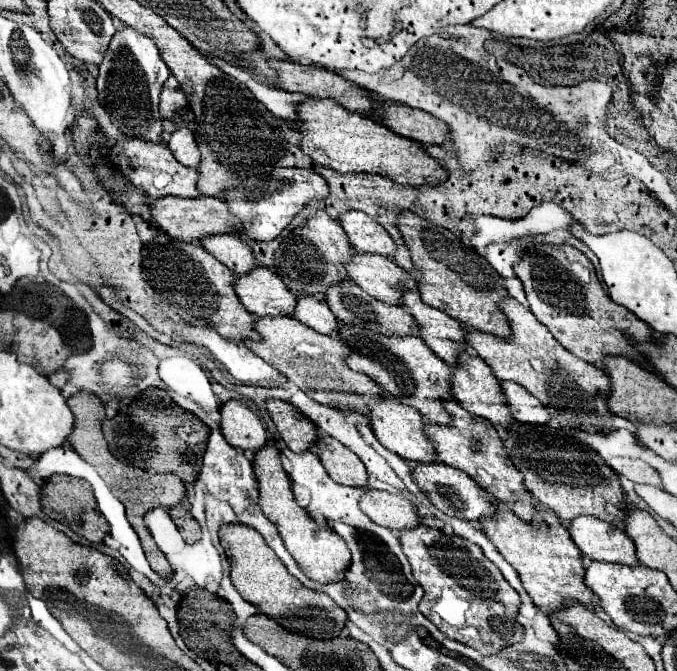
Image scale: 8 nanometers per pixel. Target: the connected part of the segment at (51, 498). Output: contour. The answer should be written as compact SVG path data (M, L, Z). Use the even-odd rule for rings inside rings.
M56 475L48 479L46 485L42 487L42 507L50 519L68 525L76 535L88 539L94 545L102 543L104 537L108 535L108 521L104 521L104 517L100 515L92 487L84 479L76 479L68 475Z

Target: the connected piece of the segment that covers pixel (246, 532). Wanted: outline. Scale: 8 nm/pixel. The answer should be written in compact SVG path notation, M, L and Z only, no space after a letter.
M240 523L222 525L220 543L230 561L232 583L248 603L258 607L264 615L270 615L270 619L280 623L286 631L314 639L334 639L340 635L348 619L346 611L326 593L304 589L302 583L288 573L284 563L266 545L264 537L256 529Z

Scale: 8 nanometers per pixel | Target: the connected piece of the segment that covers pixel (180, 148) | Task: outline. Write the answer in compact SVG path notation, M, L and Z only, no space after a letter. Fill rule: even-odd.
M180 129L180 131L172 133L168 147L182 165L186 165L186 167L200 165L200 149L198 149L194 133L190 129Z

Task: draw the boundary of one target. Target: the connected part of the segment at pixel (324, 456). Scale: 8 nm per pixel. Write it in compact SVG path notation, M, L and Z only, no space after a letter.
M332 437L318 439L314 451L318 453L320 461L326 465L326 471L332 475L336 483L348 487L366 487L368 473L364 463L336 439Z

